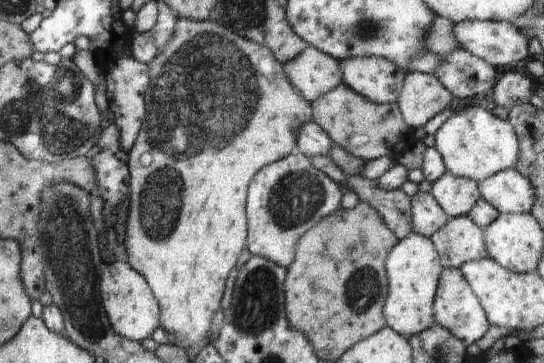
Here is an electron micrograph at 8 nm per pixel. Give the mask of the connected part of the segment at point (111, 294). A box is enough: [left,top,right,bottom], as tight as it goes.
[102,258,163,341]

